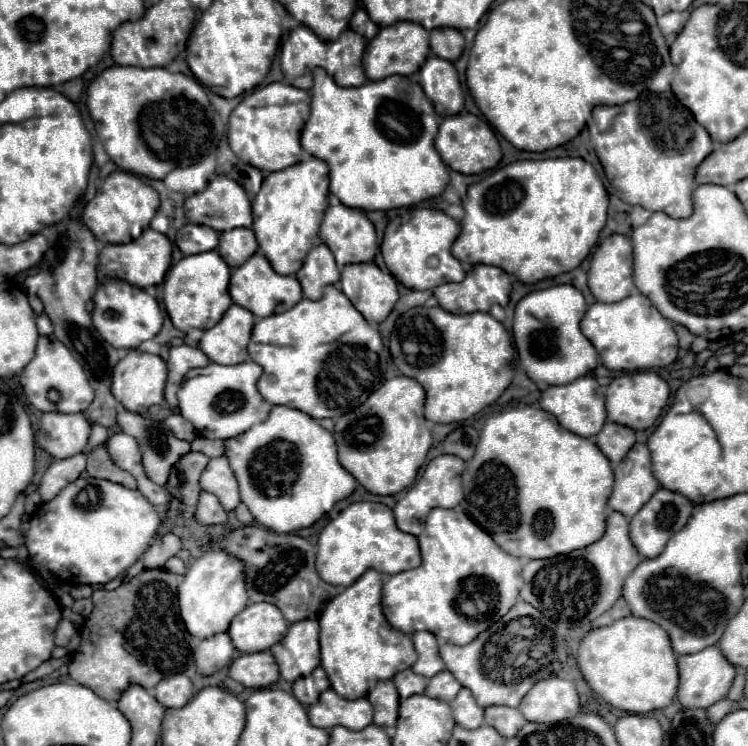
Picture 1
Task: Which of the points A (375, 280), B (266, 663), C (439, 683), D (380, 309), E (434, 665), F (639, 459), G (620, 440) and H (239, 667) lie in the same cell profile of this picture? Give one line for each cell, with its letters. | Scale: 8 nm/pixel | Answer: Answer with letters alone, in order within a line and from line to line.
A D
B H
C
E
F
G

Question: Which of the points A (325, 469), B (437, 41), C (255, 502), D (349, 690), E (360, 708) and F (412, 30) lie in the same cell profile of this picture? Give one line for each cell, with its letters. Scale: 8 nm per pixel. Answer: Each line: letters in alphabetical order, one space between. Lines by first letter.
A C
B
D
E
F

